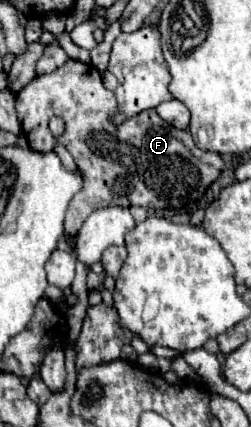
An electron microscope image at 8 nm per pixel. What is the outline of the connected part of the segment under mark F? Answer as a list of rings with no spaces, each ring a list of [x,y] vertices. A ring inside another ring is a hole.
[[[68,60],[58,70],[36,76],[16,94],[16,110],[32,150],[50,152],[60,142],[84,172],[82,196],[72,198],[64,222],[70,236],[76,236],[84,220],[98,208],[142,206],[146,210],[188,210],[224,170],[220,154],[196,148],[192,140],[184,140],[184,130],[172,128],[154,110],[144,110],[124,120],[118,130],[110,122],[118,112],[114,92],[104,88],[102,76],[92,64]],[[52,116],[64,120],[64,134],[60,138],[54,138],[48,128]]]

